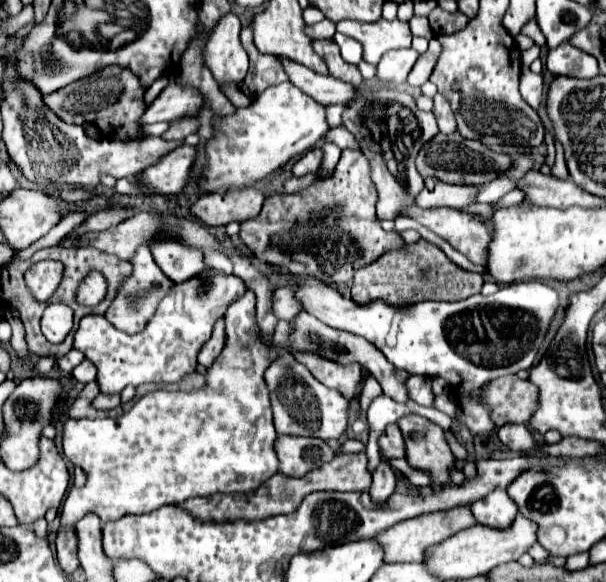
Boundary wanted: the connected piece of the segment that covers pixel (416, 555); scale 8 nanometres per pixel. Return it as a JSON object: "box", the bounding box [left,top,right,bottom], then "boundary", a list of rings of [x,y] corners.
{"box":[378,506,476,562],"boundary":[[[460,506],[456,510],[444,510],[436,514],[422,514],[404,522],[398,522],[392,526],[392,530],[386,530],[384,534],[378,534],[380,542],[384,542],[384,552],[386,558],[384,562],[424,562],[426,560],[426,550],[430,546],[436,546],[450,538],[452,534],[458,534],[470,526],[476,526],[476,518],[470,514],[468,506]]]}

